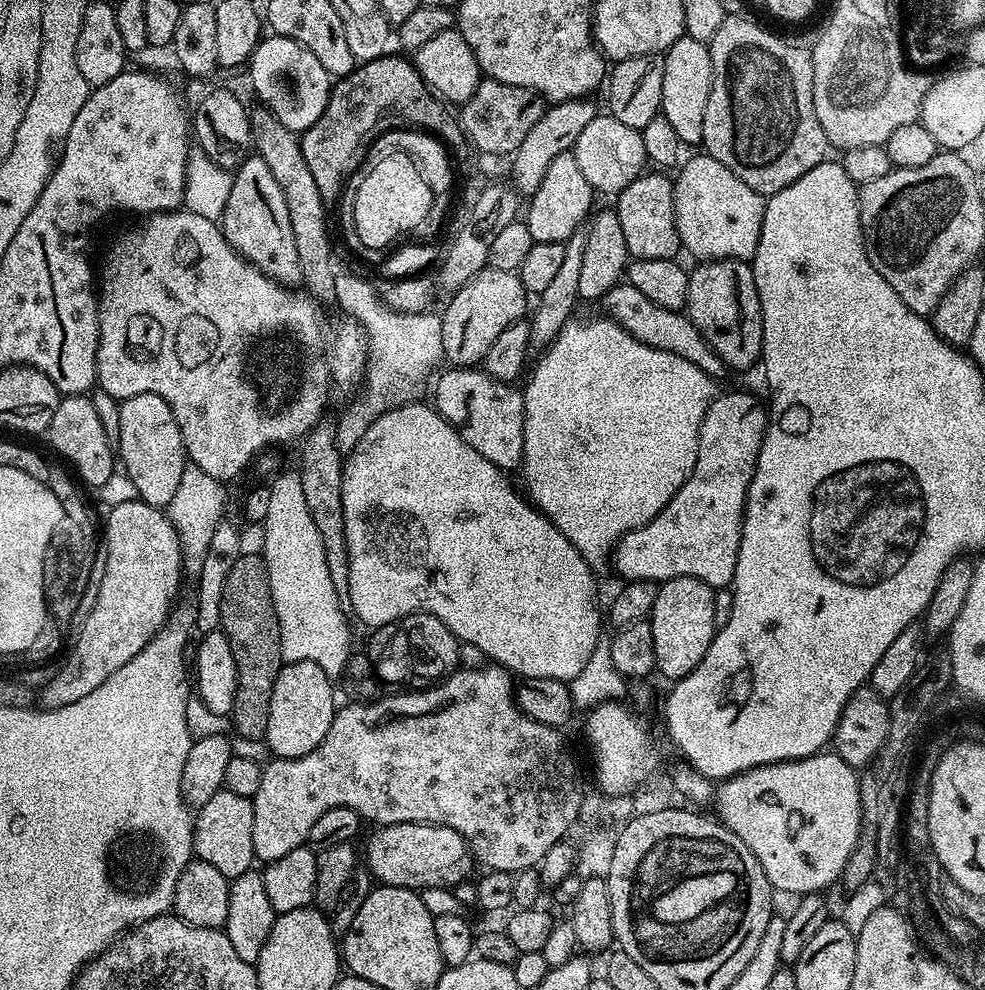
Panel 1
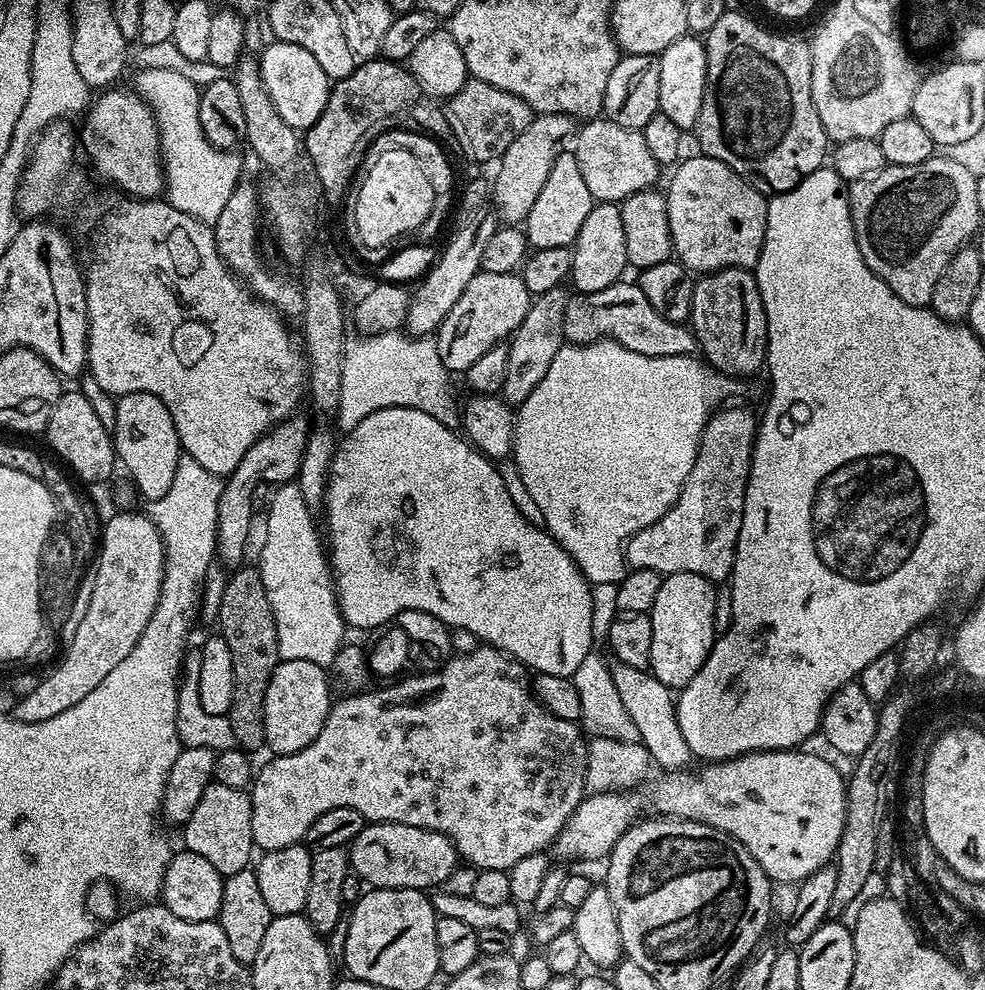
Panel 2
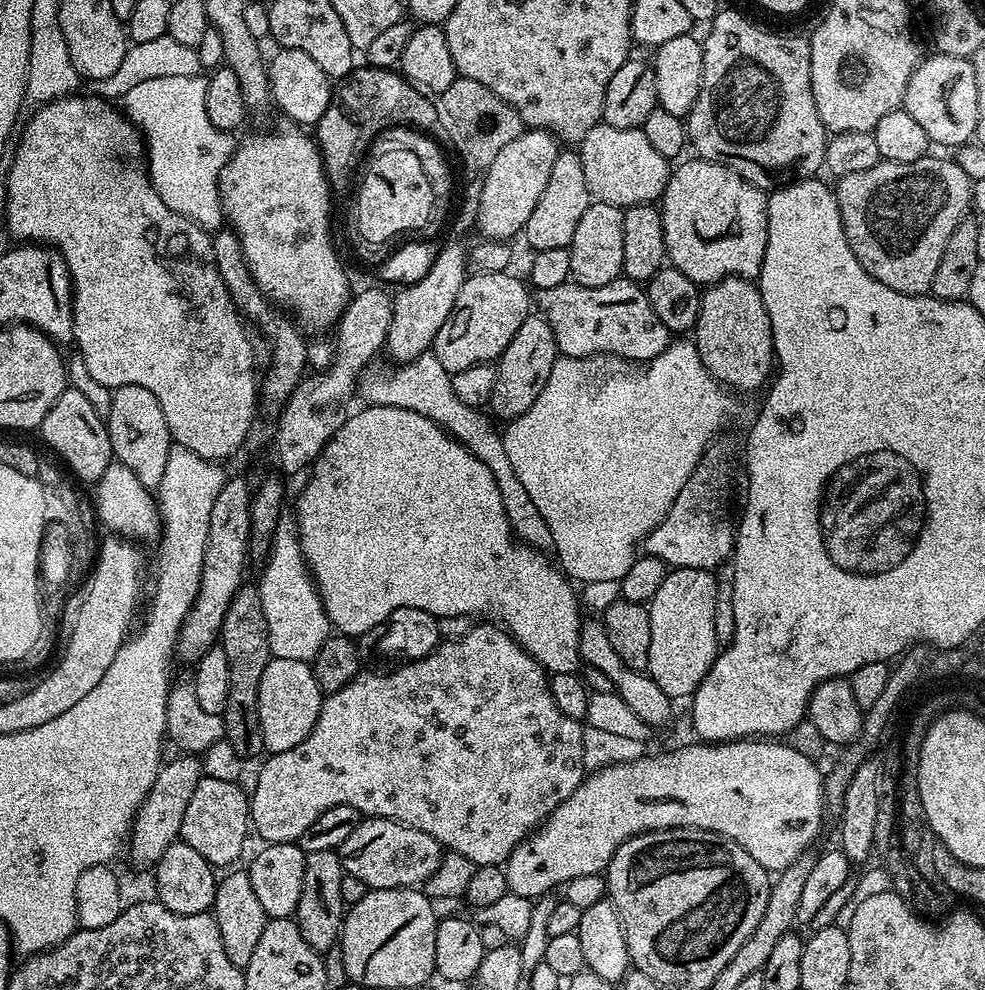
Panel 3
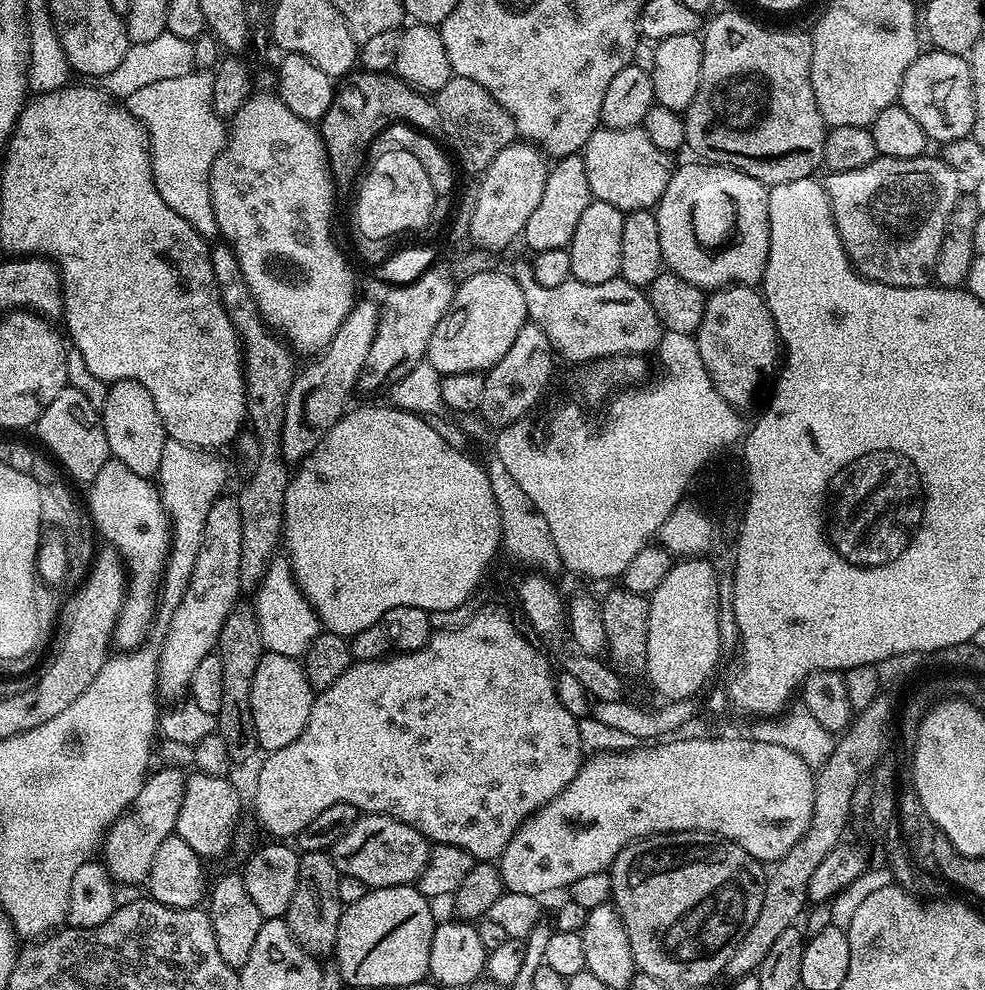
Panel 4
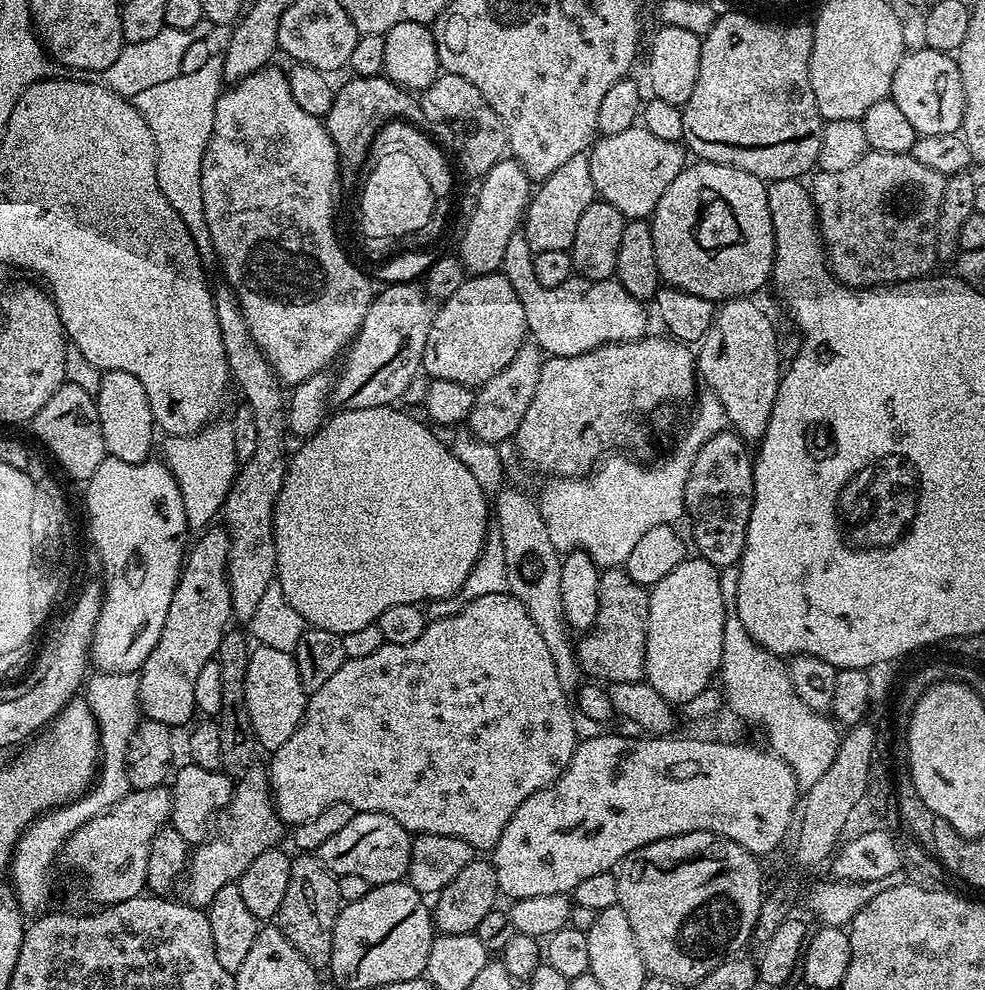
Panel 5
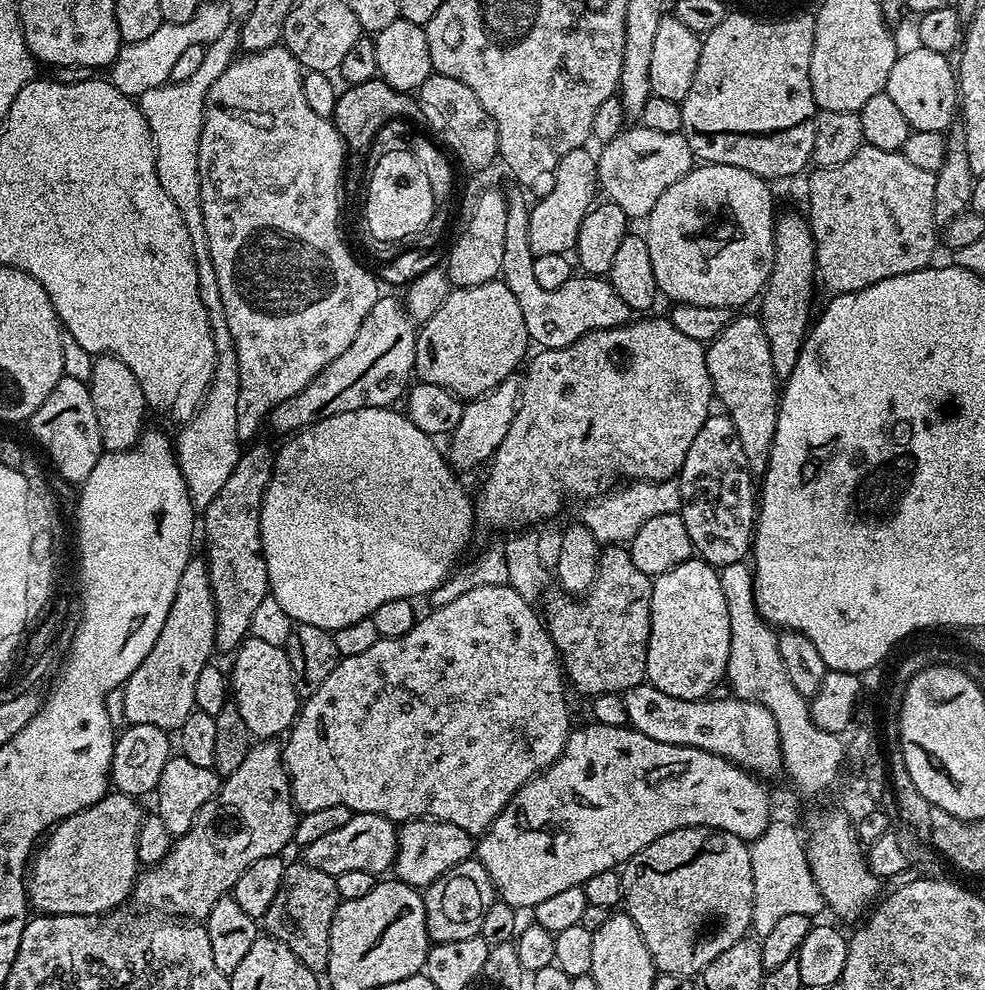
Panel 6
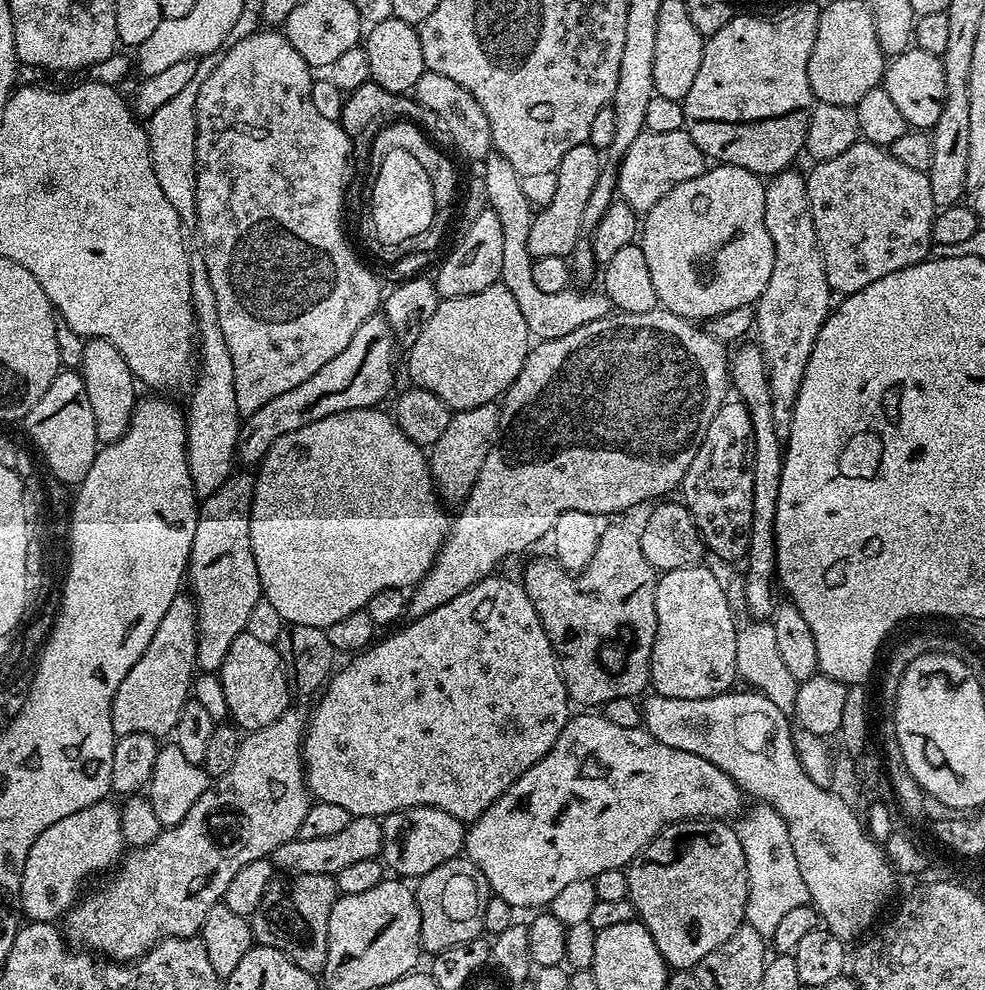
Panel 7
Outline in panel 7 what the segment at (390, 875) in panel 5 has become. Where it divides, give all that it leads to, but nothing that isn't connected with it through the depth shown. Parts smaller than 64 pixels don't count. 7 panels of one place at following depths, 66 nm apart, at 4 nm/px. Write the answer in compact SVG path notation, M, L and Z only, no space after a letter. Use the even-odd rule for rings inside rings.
M375 816L355 817L346 830L338 834L330 834L330 838L294 839L278 846L271 854L271 861L284 874L322 874L335 877L336 873L353 865L354 862L377 858L384 851L382 842L382 826Z

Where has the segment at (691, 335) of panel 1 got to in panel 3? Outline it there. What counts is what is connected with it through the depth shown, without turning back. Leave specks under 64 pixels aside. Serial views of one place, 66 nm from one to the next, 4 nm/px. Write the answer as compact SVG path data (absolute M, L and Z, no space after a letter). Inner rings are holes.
M621 278L614 282L606 282L601 288L587 288L575 282L562 286L554 286L554 290L539 290L535 293L534 304L539 315L554 330L554 342L560 356L573 356L585 360L587 356L618 356L629 362L647 362L668 349L670 333L668 327L654 314L654 306L650 306L648 293L637 281Z

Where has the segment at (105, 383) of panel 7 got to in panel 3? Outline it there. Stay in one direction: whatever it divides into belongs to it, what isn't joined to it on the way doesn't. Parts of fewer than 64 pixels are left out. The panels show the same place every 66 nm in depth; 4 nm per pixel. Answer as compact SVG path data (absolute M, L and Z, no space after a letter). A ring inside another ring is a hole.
M122 386L113 388L110 412L106 419L113 457L126 466L150 490L159 489L162 474L166 471L166 458L174 443L166 426L166 414L158 406L158 398L146 390L146 386Z

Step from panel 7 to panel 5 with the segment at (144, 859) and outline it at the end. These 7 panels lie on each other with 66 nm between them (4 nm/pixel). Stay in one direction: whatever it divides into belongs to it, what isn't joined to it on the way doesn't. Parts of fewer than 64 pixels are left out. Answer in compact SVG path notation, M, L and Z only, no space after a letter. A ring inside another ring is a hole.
M252 770L235 785L232 797L224 811L214 817L214 831L204 843L195 845L182 880L183 899L195 908L207 909L209 902L222 890L222 886L235 884L240 875L266 850L281 843L280 835L286 832L286 825L276 812L270 791L270 781L263 771Z

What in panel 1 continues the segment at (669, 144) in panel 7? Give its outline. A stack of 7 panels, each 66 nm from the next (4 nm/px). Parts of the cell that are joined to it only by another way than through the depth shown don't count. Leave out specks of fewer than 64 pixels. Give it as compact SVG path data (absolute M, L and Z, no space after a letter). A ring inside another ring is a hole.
M598 114L582 134L578 134L578 142L571 152L578 158L578 166L582 170L586 182L597 193L612 192L618 194L634 178L638 178L646 168L646 146L642 146L642 134L639 128L625 126L610 114Z

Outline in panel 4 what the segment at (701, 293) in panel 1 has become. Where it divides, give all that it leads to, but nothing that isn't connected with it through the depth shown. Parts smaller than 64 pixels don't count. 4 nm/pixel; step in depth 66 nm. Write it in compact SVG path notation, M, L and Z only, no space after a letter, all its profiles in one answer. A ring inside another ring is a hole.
M729 286L713 291L706 299L706 310L694 335L698 354L702 354L702 362L718 394L737 410L744 410L755 398L764 376L771 377L777 371L776 323L763 295L755 287Z

